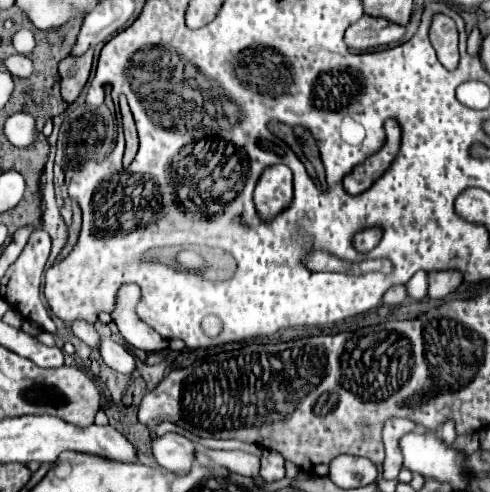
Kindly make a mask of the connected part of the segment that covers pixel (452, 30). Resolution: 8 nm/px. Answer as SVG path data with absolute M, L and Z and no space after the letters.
M434 15L430 27L430 41L436 49L440 63L448 63L448 69L456 69L458 65L458 31L450 17Z

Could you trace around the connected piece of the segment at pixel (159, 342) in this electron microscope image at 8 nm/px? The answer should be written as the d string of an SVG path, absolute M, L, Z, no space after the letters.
M122 285L116 297L116 307L112 311L112 319L132 347L144 349L144 351L160 351L168 347L168 341L156 335L154 329L150 329L140 317L136 315L136 305L140 301L140 287L138 285Z

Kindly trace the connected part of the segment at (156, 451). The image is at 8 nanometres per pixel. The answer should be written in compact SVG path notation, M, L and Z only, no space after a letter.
M166 433L152 439L152 455L160 467L174 473L186 473L194 463L194 443L178 433Z

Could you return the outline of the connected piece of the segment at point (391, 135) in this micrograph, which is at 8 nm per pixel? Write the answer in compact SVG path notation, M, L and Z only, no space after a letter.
M388 119L384 125L384 131L386 131L386 141L384 141L382 149L376 155L368 157L364 163L356 165L344 177L342 185L344 185L344 191L348 195L364 193L388 169L392 159L398 155L398 149L400 149L400 127L398 127L398 123Z

